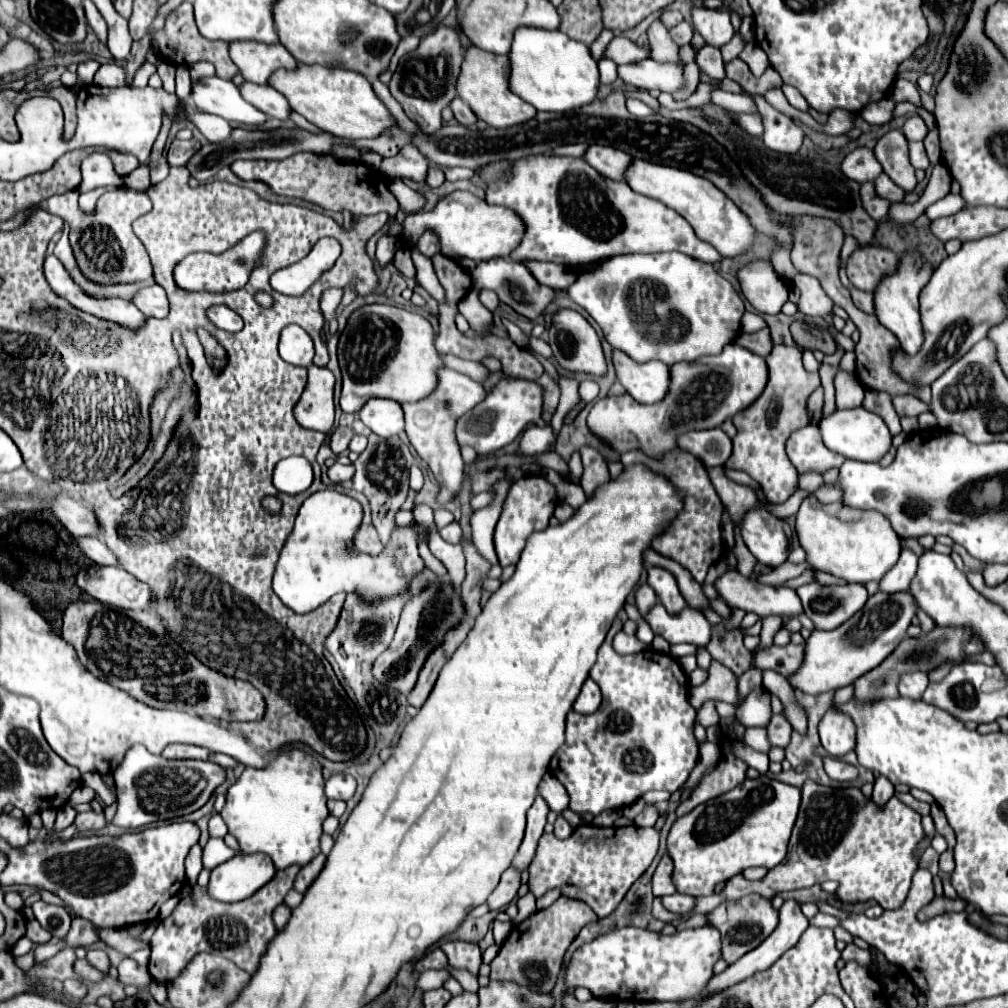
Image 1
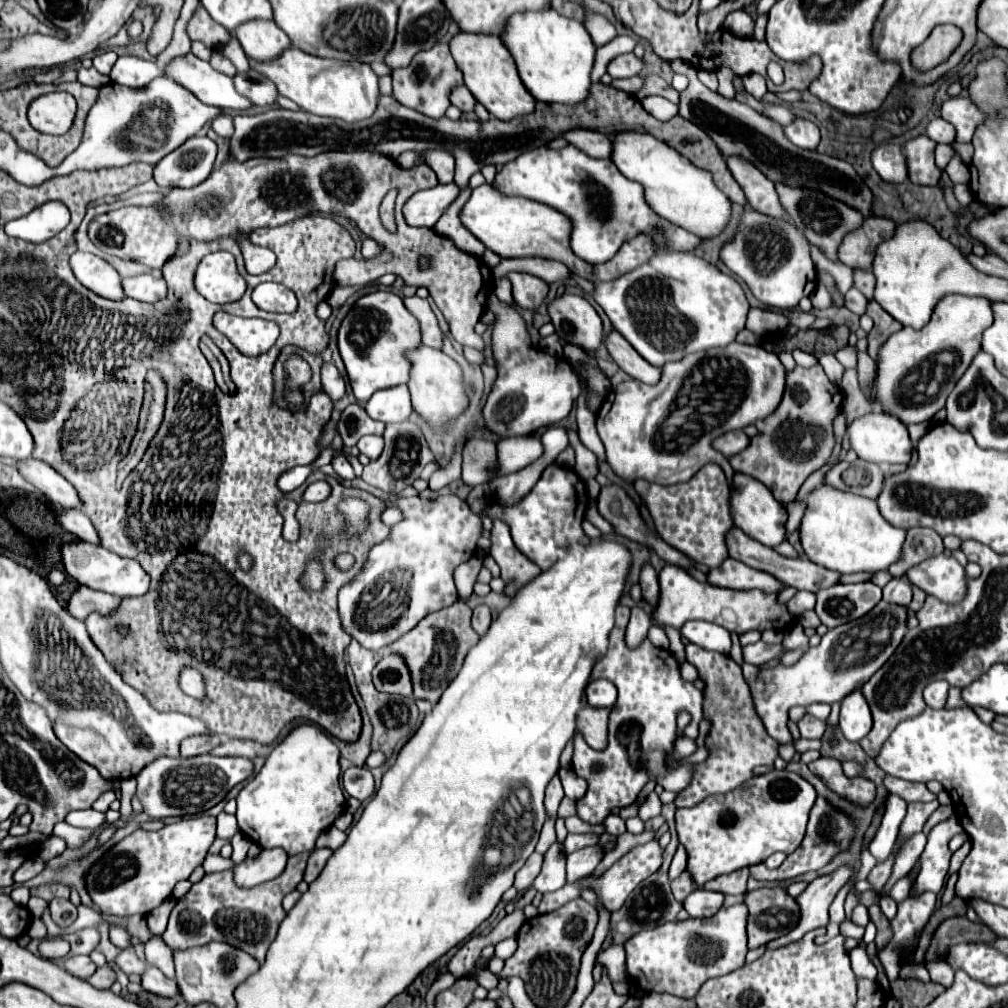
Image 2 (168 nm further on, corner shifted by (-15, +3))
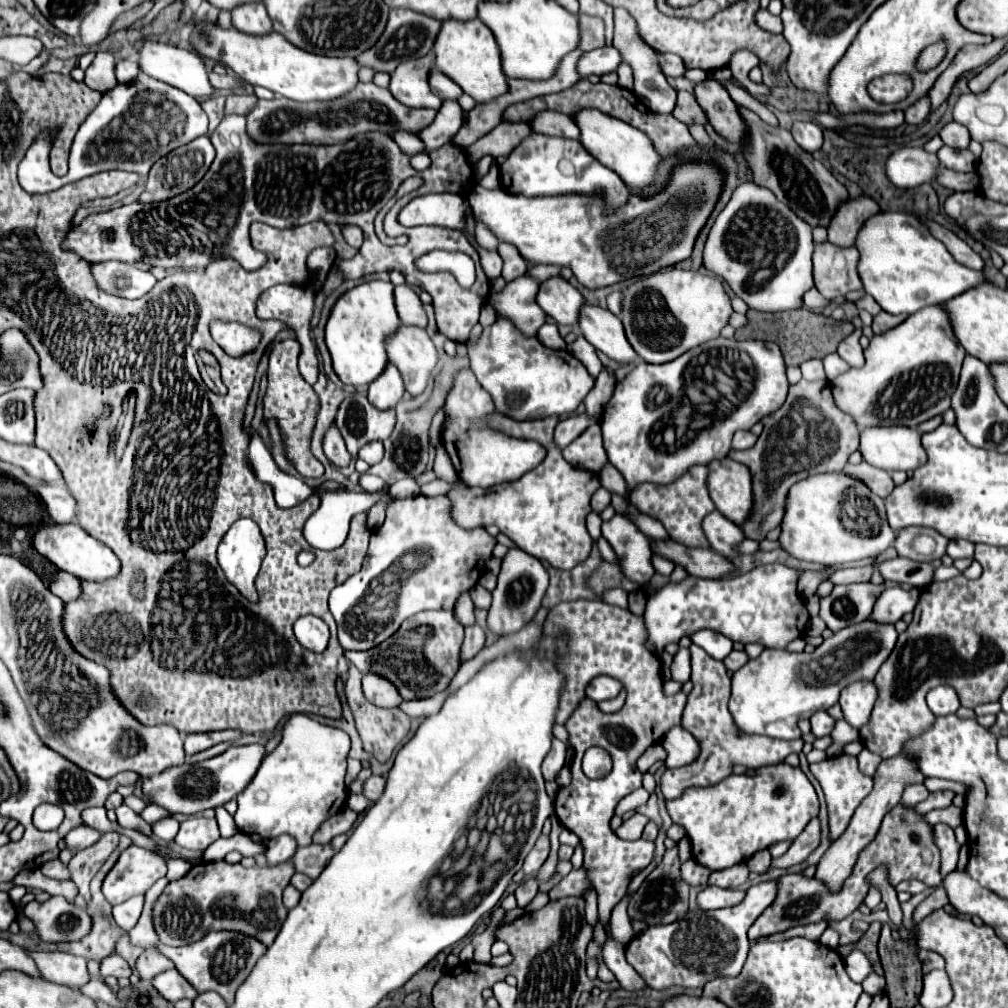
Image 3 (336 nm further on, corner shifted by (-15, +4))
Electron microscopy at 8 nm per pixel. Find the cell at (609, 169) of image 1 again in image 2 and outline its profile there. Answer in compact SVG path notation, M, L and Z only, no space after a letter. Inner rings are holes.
M571 131L571 135L563 135L571 145L579 147L583 153L599 159L611 159L613 153L613 143L605 137L599 135L597 131Z

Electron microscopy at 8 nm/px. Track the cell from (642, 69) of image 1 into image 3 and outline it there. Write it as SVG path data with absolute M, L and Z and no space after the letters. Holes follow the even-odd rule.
M603 46L603 48L595 48L589 52L583 52L577 64L577 70L581 76L589 76L589 74L597 74L603 76L607 72L615 72L617 66L621 64L619 52L613 46Z

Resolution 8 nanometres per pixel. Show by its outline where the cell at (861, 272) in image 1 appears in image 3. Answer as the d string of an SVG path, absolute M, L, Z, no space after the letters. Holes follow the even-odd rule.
M857 196L841 202L827 226L829 240L837 246L853 246L855 236L863 226L863 222L877 212L879 212L879 206L869 196Z

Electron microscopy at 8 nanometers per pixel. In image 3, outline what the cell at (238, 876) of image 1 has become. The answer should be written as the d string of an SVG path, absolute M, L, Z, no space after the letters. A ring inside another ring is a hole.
M281 834L273 840L267 842L267 860L269 860L269 866L277 866L285 860L289 860L297 850L297 842L295 838L291 838L289 834Z

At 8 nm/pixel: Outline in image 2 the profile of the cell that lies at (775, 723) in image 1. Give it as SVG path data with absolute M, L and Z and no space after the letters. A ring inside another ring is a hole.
M805 715L797 723L797 727L799 727L801 737L805 737L805 739L821 739L821 735L825 731L825 721L819 721L819 719L811 717L811 715Z

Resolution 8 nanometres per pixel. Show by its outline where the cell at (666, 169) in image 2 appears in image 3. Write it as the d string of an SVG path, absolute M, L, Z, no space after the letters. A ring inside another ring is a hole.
M595 108L579 110L571 118L579 126L579 132L581 132L579 134L579 142L583 144L583 148L595 160L599 160L607 168L615 170L619 174L619 178L623 178L623 182L629 188L641 190L643 186L651 186L653 184L655 164L661 160L661 156L655 152L655 148L651 146L651 140L647 140L647 136L643 132L639 132L633 126L625 124L623 120L613 118L609 114L603 114L601 110L595 110Z

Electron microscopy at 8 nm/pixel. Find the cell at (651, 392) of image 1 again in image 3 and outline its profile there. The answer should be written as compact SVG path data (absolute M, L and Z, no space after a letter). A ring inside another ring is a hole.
M585 304L579 310L577 326L587 342L591 342L597 350L605 352L609 358L617 362L635 362L637 354L631 350L631 344L625 338L623 324L609 310L603 310L593 304Z

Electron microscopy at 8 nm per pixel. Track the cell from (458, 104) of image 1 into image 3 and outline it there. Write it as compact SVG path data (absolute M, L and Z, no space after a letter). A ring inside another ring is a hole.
M431 68L429 72L429 86L431 90L439 96L439 98L451 98L451 100L457 100L459 98L459 92L463 92L449 76L445 76L443 72L439 72L437 68Z

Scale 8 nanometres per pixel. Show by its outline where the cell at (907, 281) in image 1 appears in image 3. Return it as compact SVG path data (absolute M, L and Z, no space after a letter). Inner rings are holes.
M879 212L867 218L855 248L859 250L857 270L865 292L889 314L915 314L927 304L943 304L985 280L981 272L959 266L947 248L915 216L905 212Z

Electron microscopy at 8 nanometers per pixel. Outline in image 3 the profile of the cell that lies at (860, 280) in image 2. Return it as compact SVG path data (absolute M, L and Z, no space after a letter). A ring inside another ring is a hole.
M831 242L817 244L813 252L815 288L827 300L863 288L861 278L857 274L857 262L859 252L853 246L841 248Z

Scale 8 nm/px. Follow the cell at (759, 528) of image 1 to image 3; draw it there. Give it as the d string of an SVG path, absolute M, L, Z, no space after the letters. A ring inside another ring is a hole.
M725 456L721 460L713 460L707 468L707 488L715 508L735 524L745 522L753 506L751 476L747 466Z

